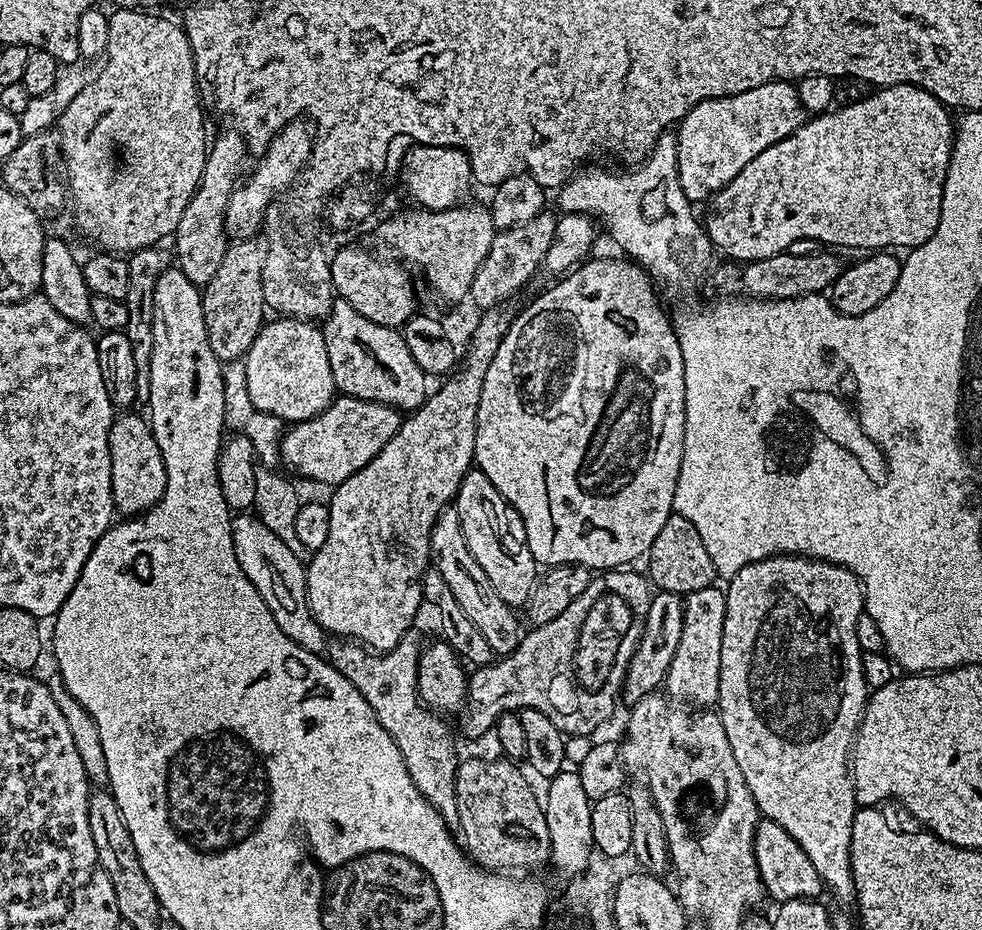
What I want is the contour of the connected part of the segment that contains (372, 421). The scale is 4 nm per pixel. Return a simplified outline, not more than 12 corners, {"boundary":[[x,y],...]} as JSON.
{"boundary":[[337,395],[280,458],[341,484],[398,434],[401,409]]}

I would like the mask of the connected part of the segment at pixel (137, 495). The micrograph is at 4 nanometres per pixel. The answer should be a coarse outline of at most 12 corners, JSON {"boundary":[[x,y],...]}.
{"boundary":[[151,423],[110,426],[112,503],[124,518],[166,490]]}

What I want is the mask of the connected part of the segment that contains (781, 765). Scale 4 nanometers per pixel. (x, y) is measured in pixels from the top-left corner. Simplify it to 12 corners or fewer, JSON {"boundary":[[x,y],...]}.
{"boundary":[[843,564],[726,584],[722,730],[761,817],[855,905],[870,695]]}

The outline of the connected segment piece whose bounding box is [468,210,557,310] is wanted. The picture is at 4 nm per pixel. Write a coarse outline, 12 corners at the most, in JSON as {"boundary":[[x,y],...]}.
{"boundary":[[557,217],[497,232],[468,296],[509,303],[541,271]]}

